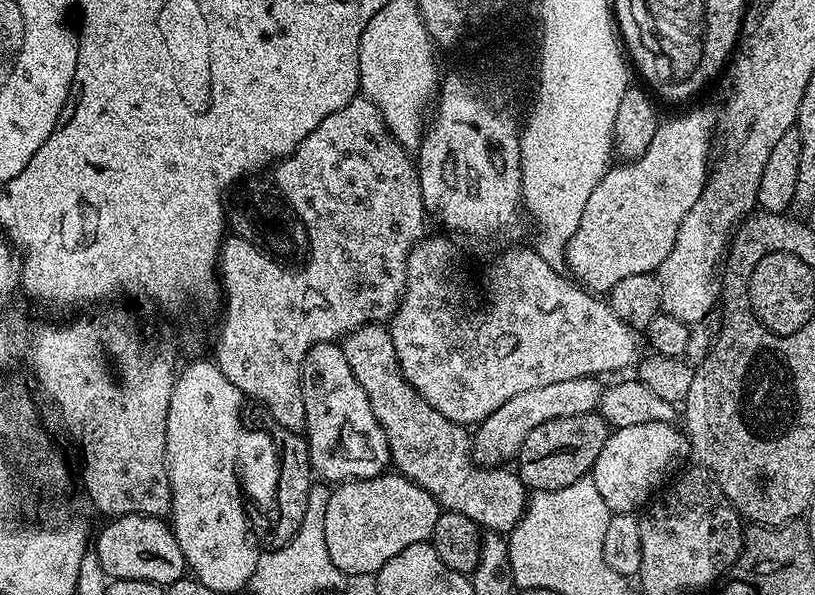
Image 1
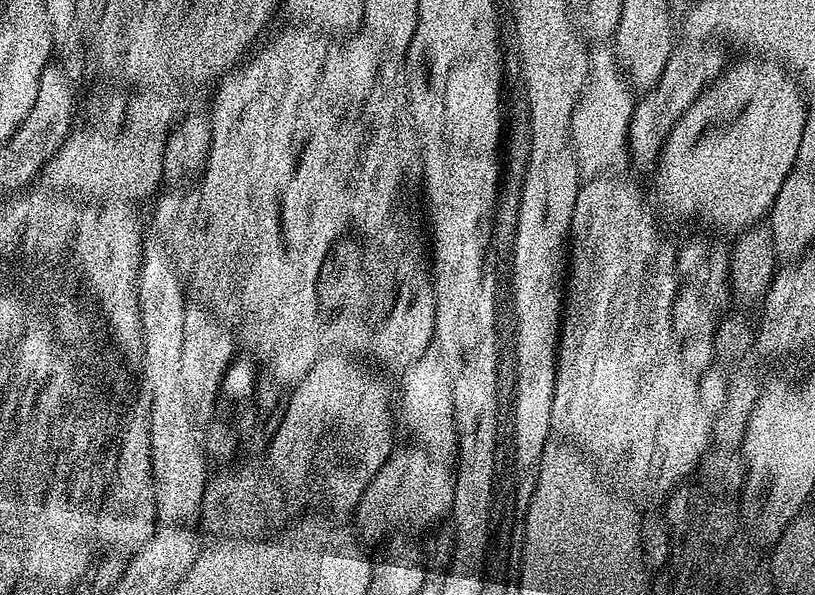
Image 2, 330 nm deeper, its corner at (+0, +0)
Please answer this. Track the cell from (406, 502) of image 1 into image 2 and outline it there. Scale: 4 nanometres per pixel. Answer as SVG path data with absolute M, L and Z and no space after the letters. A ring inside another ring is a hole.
M419 446L397 447L388 461L374 474L366 486L354 513L355 531L361 541L383 541L393 534L403 533L404 528L431 529L449 515L454 502L454 472L448 464L438 462Z

